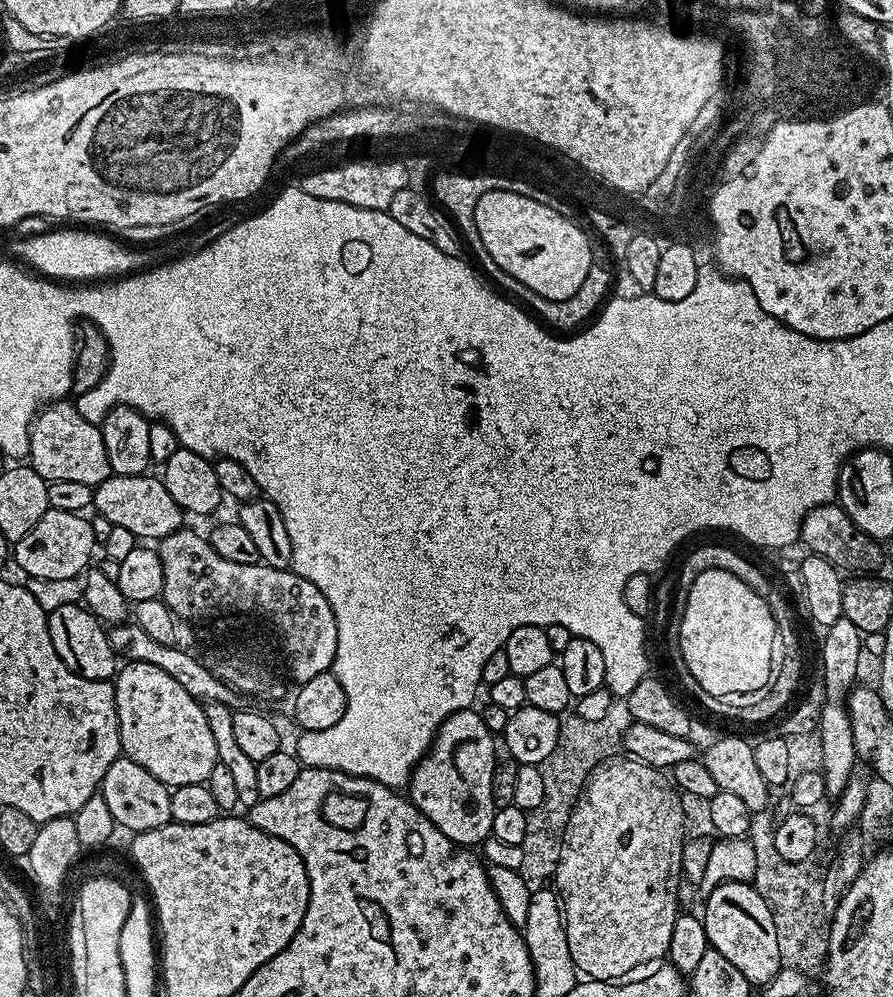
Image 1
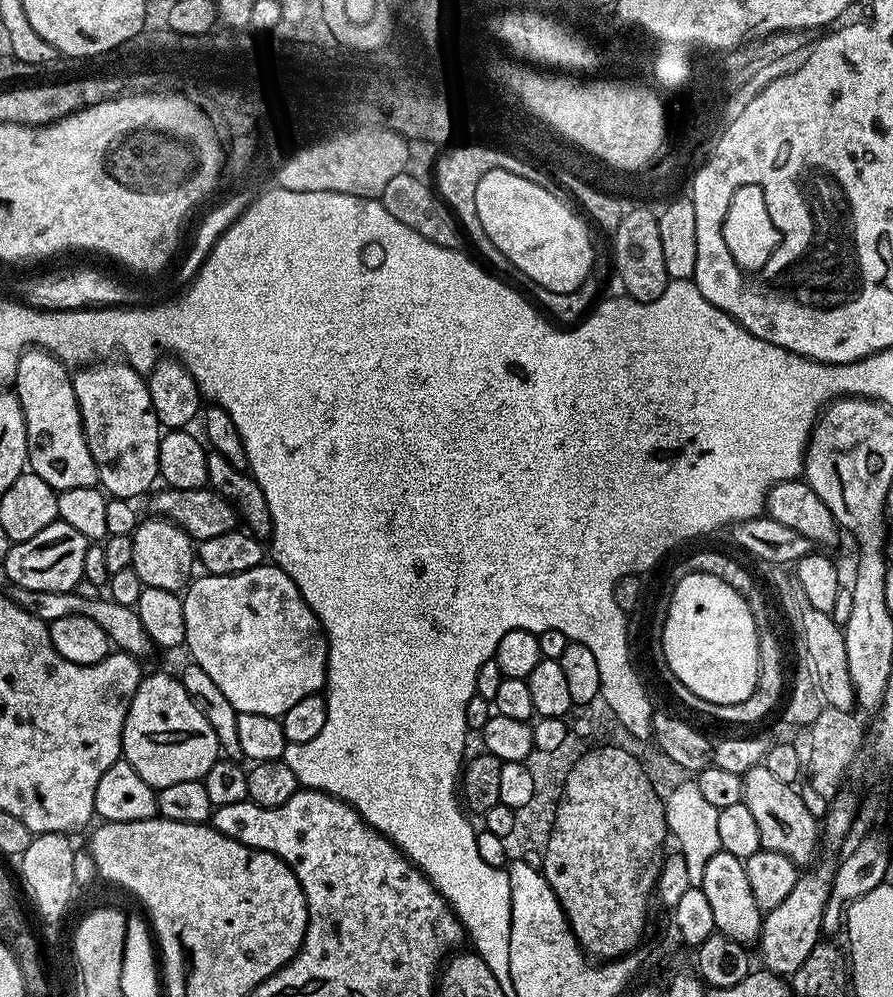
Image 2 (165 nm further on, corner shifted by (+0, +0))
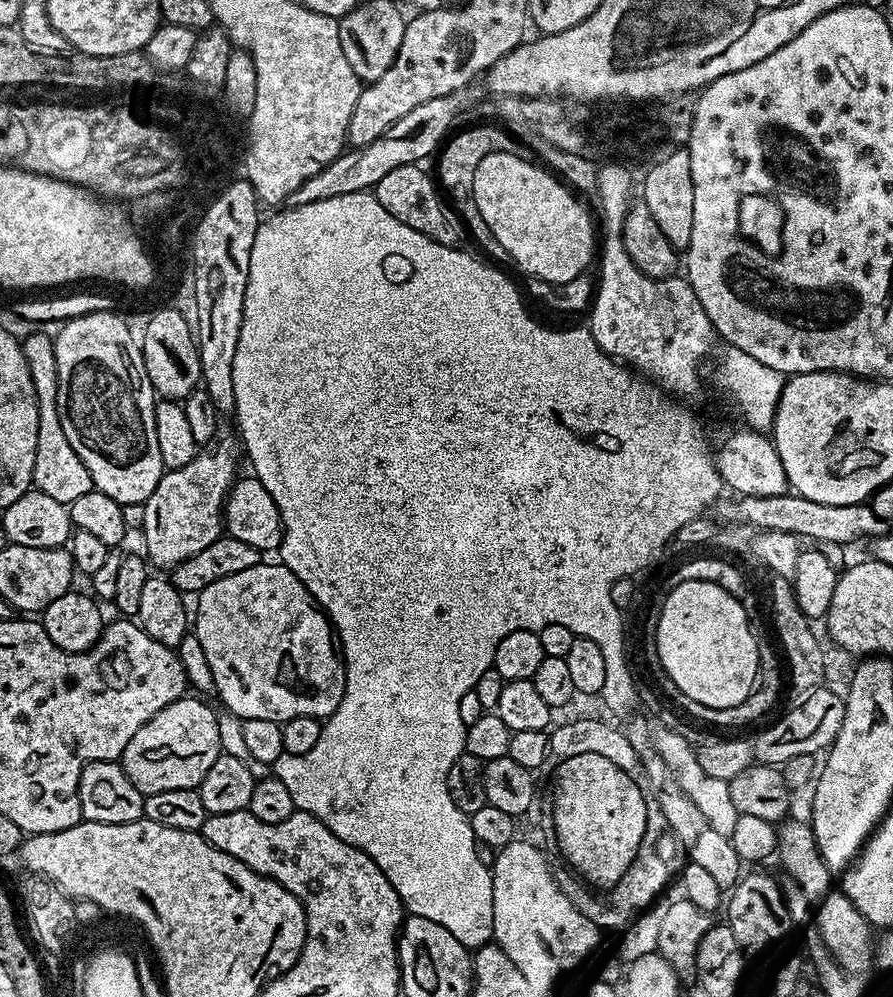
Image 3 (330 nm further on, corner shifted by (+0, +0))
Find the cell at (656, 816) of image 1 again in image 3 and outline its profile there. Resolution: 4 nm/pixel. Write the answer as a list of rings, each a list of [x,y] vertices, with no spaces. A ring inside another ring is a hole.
[[[576,754],[576,760],[569,759],[561,766],[564,772],[560,772],[560,781],[554,785],[554,790],[560,796],[557,800],[557,823],[562,829],[555,847],[582,879],[605,890],[611,889],[634,862],[642,834],[646,834],[645,789],[632,788],[628,776],[620,776],[608,760],[600,760],[600,754]]]

